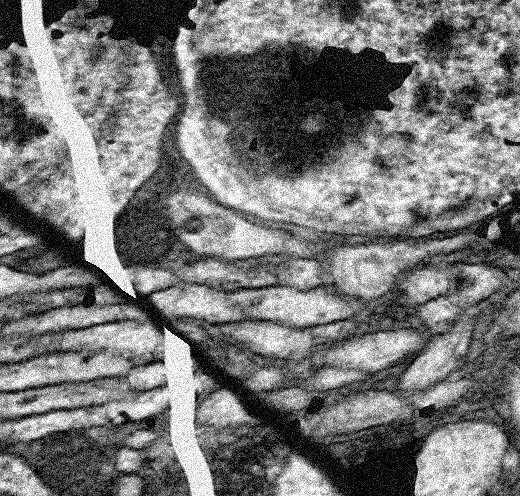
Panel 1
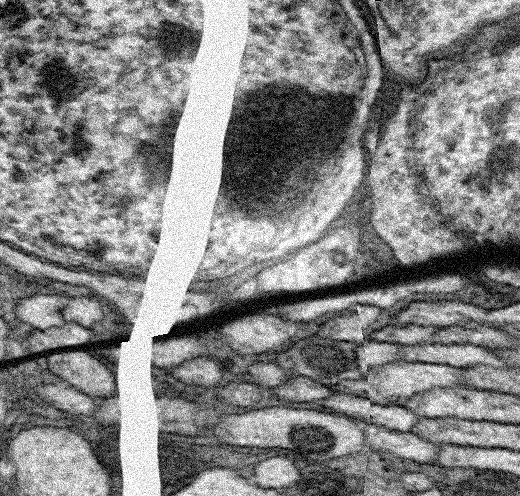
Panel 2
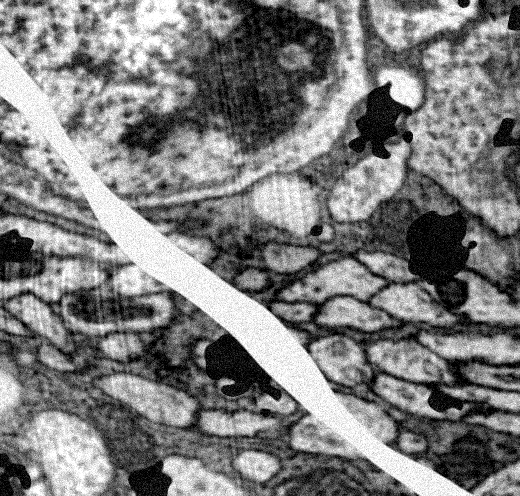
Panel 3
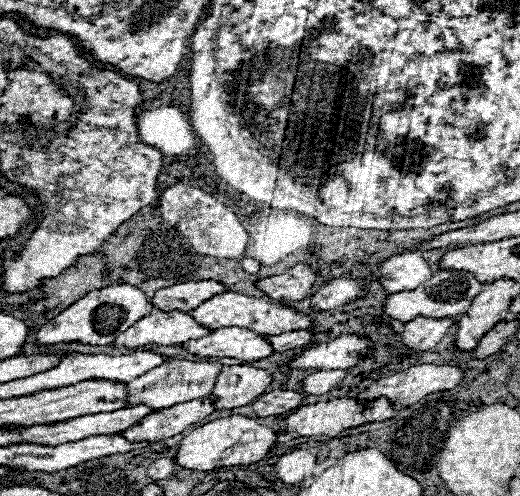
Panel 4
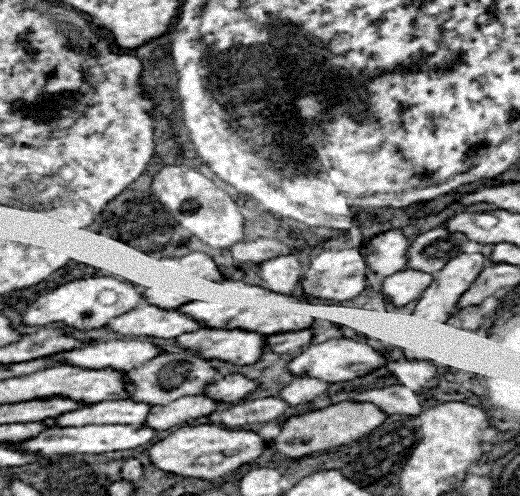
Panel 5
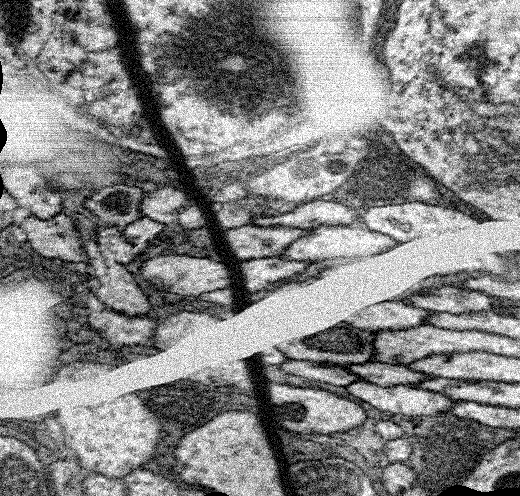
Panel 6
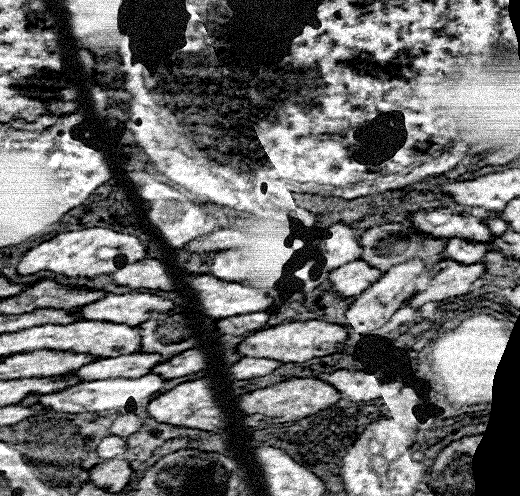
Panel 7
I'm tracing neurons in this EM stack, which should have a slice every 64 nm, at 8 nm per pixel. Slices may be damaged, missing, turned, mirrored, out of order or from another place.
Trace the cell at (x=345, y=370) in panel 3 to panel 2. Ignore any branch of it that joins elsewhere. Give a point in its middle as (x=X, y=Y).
(x=269, y=375)

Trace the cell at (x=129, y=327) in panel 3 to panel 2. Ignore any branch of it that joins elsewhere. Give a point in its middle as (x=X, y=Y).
(x=46, y=312)

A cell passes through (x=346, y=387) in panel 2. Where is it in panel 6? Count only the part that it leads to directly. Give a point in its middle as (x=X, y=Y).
(x=384, y=374)

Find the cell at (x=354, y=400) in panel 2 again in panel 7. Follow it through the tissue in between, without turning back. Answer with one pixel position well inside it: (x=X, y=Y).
(x=95, y=396)

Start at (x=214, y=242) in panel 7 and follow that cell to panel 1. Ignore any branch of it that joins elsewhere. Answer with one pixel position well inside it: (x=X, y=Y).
(x=299, y=250)

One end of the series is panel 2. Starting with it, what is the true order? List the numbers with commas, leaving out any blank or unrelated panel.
2, 1, 6, 7, 5, 4, 3

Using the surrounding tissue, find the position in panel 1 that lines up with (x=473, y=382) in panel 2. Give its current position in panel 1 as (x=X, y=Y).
(x=72, y=342)

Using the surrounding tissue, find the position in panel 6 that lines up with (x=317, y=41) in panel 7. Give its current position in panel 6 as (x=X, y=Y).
(x=154, y=10)

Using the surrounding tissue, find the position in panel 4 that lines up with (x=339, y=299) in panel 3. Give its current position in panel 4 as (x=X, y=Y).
(x=232, y=334)

